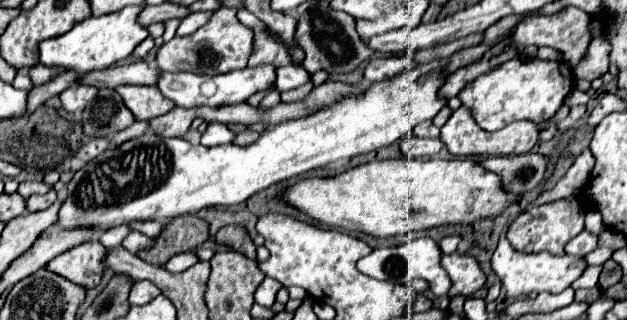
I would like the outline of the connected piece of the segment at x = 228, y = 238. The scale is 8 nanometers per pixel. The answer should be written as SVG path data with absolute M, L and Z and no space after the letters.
M230 224L230 226L224 226L216 232L214 236L214 242L216 244L224 244L228 248L234 248L236 252L244 254L246 258L250 260L256 260L256 246L252 242L252 238L248 236L248 230L244 226L238 226L238 224Z

